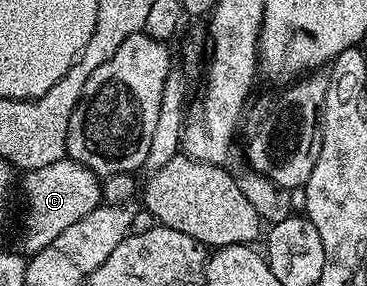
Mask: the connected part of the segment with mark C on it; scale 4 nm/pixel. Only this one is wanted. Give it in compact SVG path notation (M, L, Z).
M68 157L56 160L56 164L44 164L44 168L25 171L20 178L20 194L21 190L26 197L26 215L22 218L20 250L26 256L40 252L40 248L48 248L64 228L103 205L98 175Z

